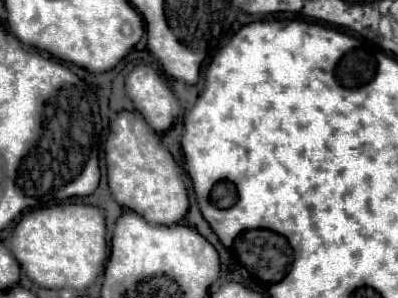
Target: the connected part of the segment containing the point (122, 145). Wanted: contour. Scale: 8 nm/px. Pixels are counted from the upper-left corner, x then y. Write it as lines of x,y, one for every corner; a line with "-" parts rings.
121,112
113,120
105,144
105,162
109,190
121,208
137,212
151,224
177,224
189,208
187,188
181,180
179,166
175,164
171,152
161,144
160,137
148,126
139,112

